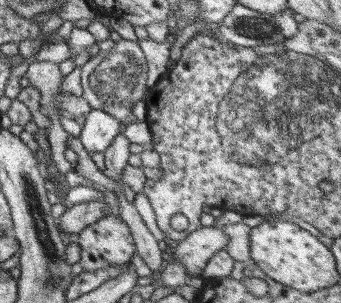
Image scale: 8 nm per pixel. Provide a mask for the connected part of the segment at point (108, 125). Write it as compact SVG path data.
M91 109L83 120L79 140L86 152L104 152L110 142L122 132L122 124L101 110Z

